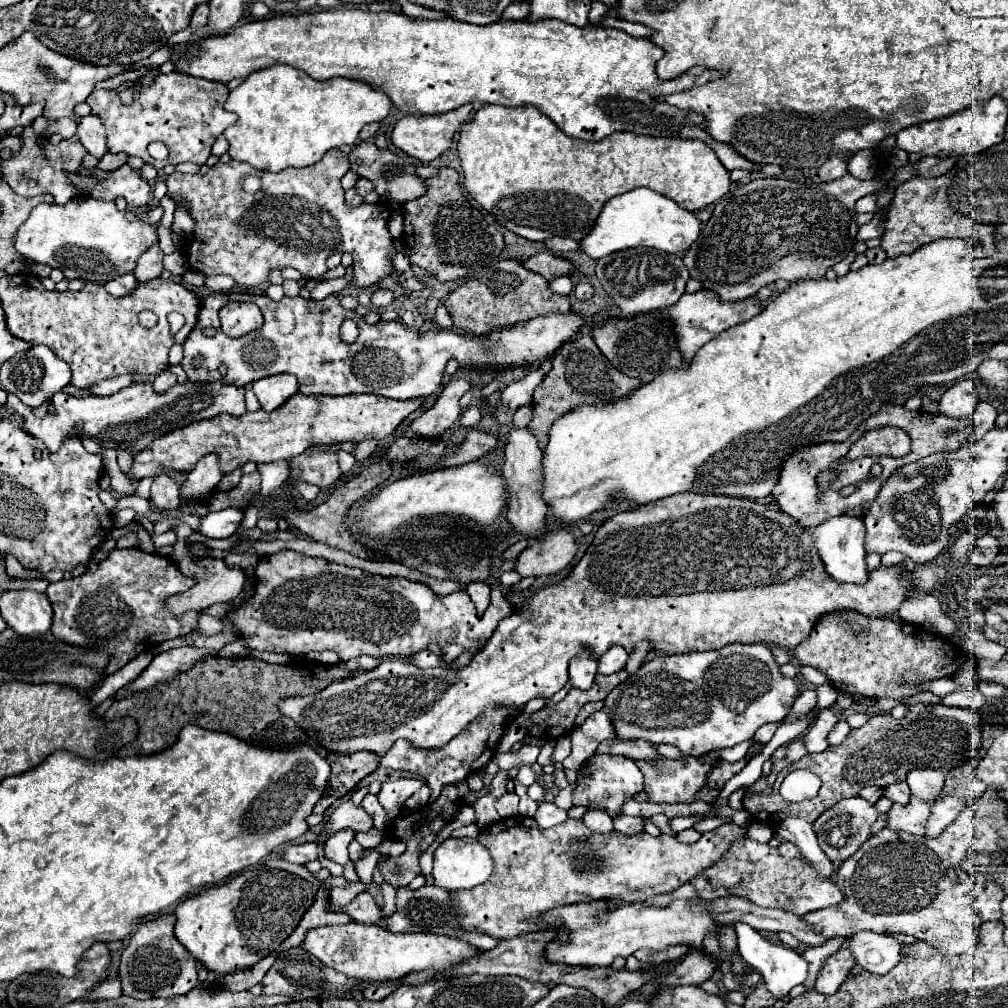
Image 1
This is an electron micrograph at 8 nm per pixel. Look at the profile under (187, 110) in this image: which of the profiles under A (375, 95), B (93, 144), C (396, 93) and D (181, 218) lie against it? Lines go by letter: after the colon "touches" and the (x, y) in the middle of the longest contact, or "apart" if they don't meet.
A: touches (230, 112)
B: touches (104, 129)
C: touches (200, 77)
D: apart

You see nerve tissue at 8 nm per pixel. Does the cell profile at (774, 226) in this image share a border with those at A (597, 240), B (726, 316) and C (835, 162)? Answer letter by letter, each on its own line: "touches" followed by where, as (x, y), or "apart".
A: touches (695, 240)
B: touches (727, 300)
C: touches (834, 179)

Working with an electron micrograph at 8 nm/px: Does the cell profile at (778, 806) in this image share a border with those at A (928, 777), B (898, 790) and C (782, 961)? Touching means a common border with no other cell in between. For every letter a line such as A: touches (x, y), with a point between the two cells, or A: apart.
A: touches (924, 768)
B: touches (894, 783)
C: apart

